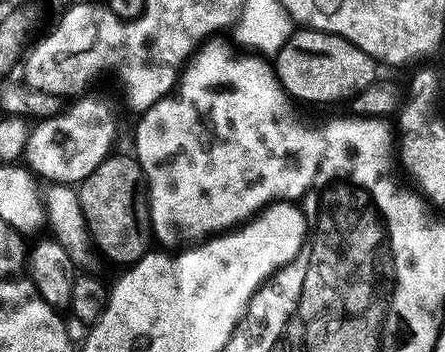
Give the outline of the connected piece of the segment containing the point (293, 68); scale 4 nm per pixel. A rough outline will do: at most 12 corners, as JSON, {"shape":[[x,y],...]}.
{"shape":[[297,29],[276,48],[282,89],[305,103],[352,101],[377,60],[342,35]]}

